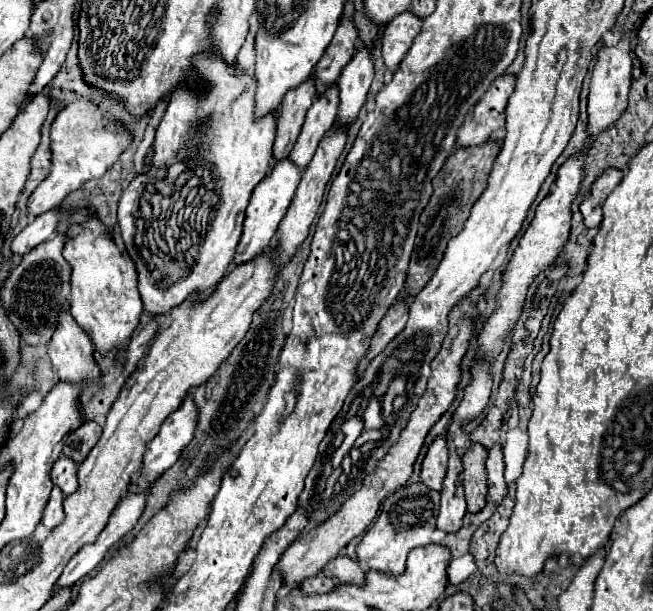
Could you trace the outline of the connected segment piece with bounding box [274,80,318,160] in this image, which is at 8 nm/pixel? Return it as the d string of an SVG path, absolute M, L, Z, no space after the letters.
M308 80L306 84L300 84L298 88L292 88L286 92L282 108L278 112L278 130L276 130L276 142L274 142L274 158L286 158L300 134L300 128L304 124L306 110L312 106L312 100L316 98L314 80Z

